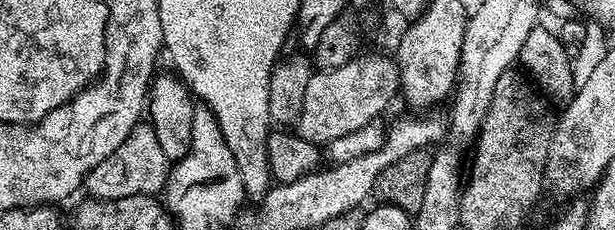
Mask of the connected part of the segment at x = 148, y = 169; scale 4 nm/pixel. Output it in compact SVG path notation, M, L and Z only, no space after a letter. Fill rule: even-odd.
M143 121L117 145L117 149L113 149L113 153L109 153L109 157L105 157L105 161L87 174L85 191L88 196L108 201L130 195L158 196L167 186L168 170L169 162L157 141L157 133L150 122Z

